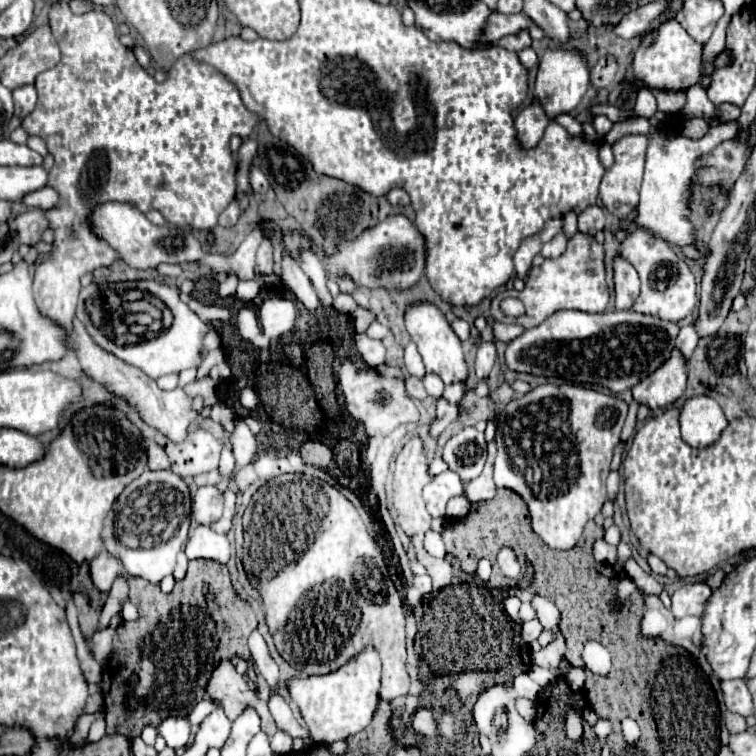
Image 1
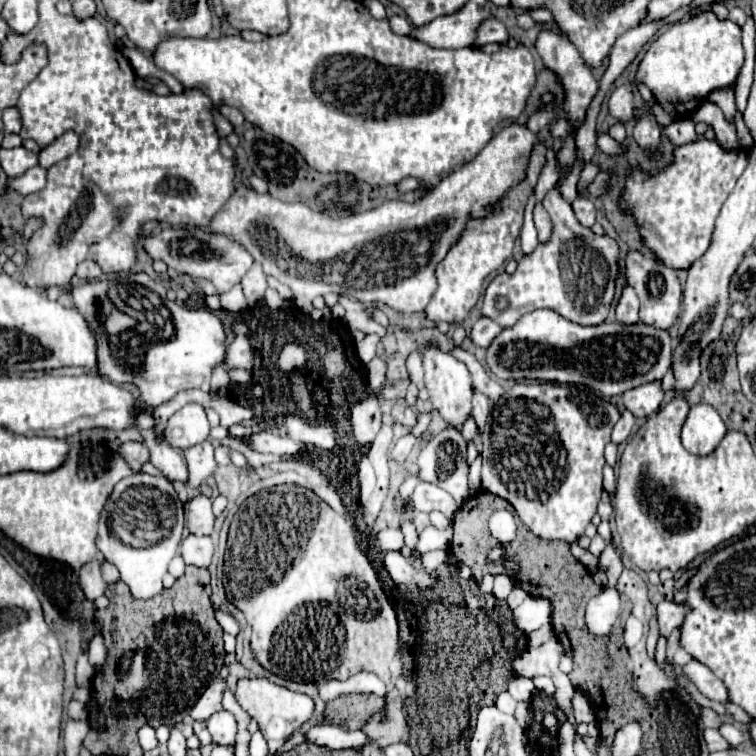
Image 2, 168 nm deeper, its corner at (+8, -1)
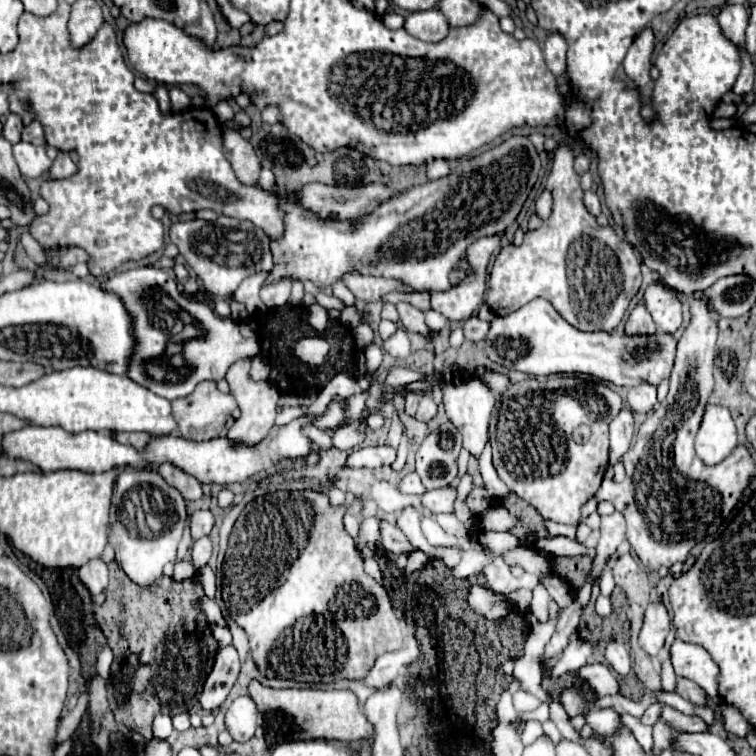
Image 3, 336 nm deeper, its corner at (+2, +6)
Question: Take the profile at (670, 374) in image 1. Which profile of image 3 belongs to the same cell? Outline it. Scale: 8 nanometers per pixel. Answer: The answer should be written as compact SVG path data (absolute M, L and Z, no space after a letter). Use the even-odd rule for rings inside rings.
M642 383L628 391L628 403L634 413L648 413L656 405L656 387L650 383Z

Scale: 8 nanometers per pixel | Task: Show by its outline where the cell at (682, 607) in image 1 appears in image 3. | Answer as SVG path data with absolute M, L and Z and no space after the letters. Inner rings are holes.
M650 603L644 615L644 629L640 631L640 647L648 655L658 655L664 647L664 639L670 633L670 613L664 603Z

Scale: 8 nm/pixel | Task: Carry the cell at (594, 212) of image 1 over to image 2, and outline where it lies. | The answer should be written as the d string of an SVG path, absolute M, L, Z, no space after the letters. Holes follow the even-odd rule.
M578 196L574 202L572 202L572 208L574 208L574 214L578 218L578 222L582 226L592 226L596 222L596 208L594 204L590 202L588 196Z

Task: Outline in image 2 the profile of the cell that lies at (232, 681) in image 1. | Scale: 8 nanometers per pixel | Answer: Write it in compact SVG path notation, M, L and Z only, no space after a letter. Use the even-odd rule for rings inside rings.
M266 678L240 680L236 688L236 700L258 722L264 738L268 740L270 752L276 752L284 744L284 740L288 740L306 720L310 720L314 712L314 700L310 696L282 688L274 682L268 682Z

